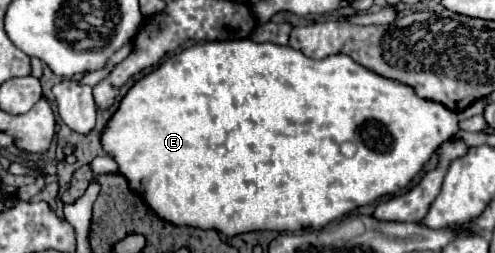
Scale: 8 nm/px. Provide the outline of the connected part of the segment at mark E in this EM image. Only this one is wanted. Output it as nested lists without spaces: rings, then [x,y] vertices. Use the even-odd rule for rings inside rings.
[[[250,38],[244,40],[217,40],[196,44],[186,48],[164,64],[160,64],[150,74],[142,76],[122,98],[118,110],[108,118],[100,132],[102,148],[108,156],[112,156],[118,164],[118,172],[128,180],[128,186],[144,196],[144,202],[166,222],[176,226],[192,226],[200,230],[216,230],[226,236],[240,236],[246,232],[258,230],[274,230],[274,232],[300,232],[302,230],[318,230],[336,220],[340,220],[350,210],[370,204],[384,194],[394,194],[404,188],[430,160],[436,148],[454,138],[458,132],[458,116],[456,112],[448,110],[446,106],[418,98],[410,86],[398,84],[394,80],[386,80],[360,64],[356,64],[346,54],[334,54],[324,60],[314,60],[304,56],[302,52],[290,46],[278,46],[272,42],[252,42]],[[344,142],[352,142],[358,146],[358,154],[346,158],[340,152]]]

